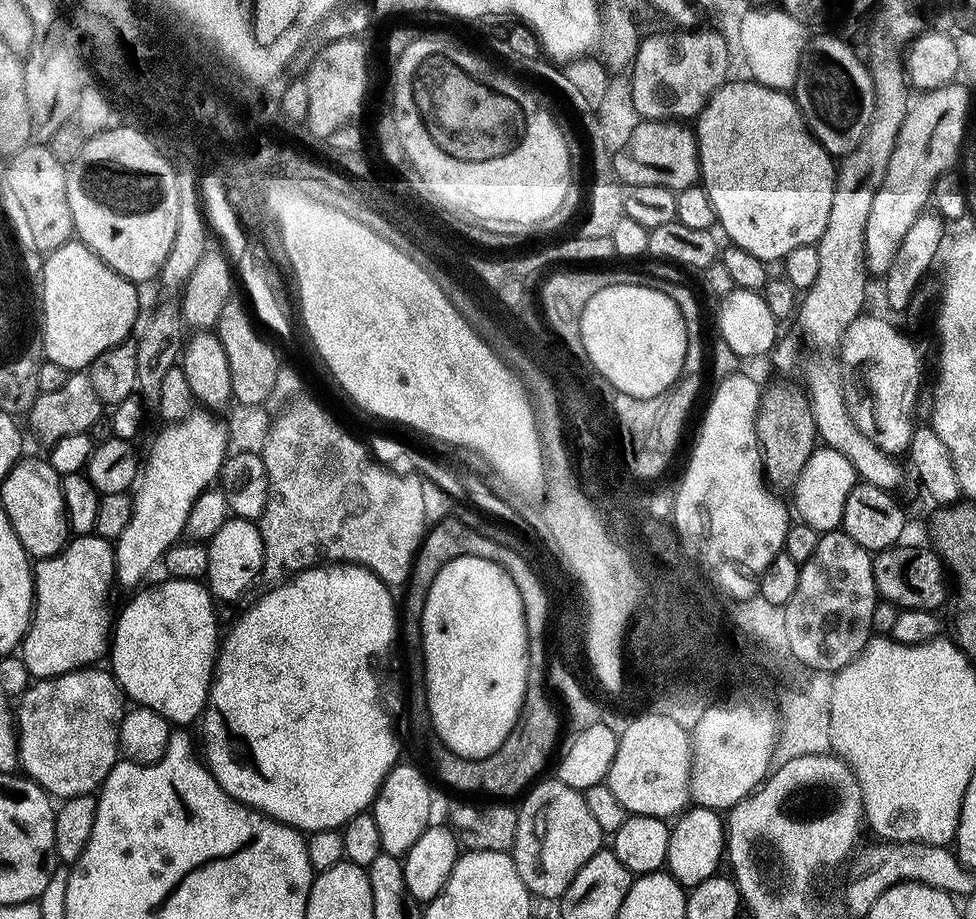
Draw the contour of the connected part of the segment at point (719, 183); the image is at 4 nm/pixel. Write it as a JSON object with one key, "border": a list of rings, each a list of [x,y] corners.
{"border":[[[751,78],[729,79],[708,99],[694,131],[700,147],[702,186],[716,210],[719,227],[724,227],[735,247],[750,250],[754,258],[783,261],[790,250],[822,238],[826,218],[830,218],[830,202],[834,202],[837,165],[812,135],[800,107],[787,91],[768,88]]]}

